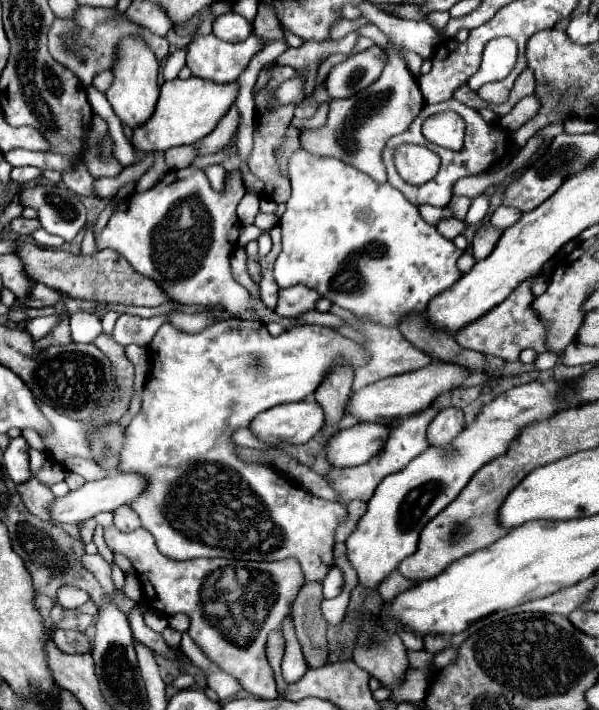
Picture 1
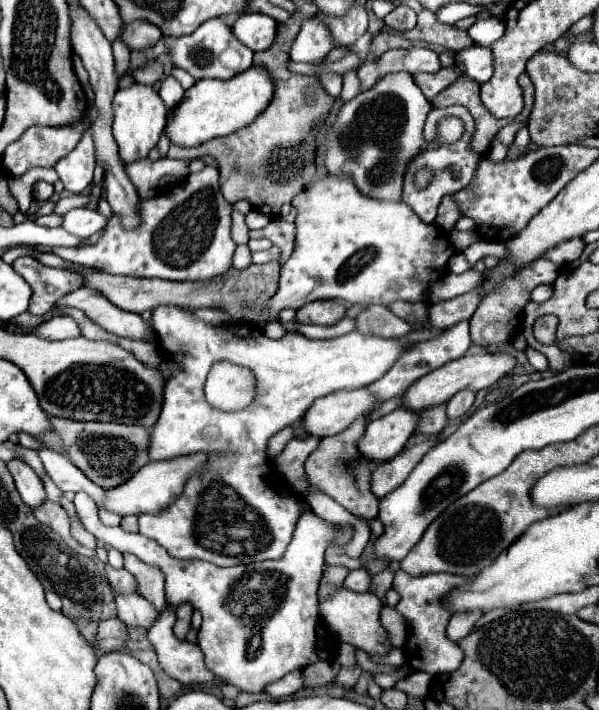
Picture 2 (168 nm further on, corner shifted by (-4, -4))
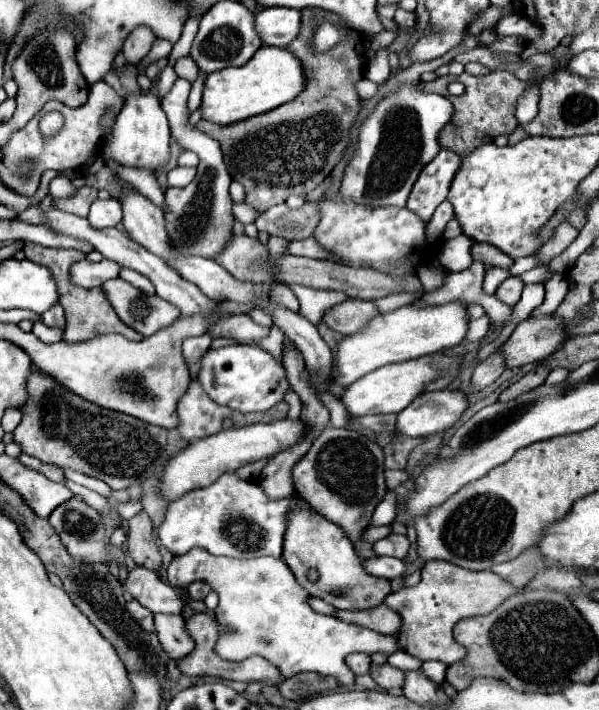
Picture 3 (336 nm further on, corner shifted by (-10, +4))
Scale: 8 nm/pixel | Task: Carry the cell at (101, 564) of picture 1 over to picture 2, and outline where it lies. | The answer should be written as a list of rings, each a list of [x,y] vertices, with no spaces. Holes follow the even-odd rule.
[[[115,596],[117,616],[129,626],[141,626],[149,630],[159,618],[159,612],[143,596]]]

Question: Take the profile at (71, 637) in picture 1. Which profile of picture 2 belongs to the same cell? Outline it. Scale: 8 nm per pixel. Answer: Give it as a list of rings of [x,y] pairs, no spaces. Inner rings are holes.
[[[119,618],[101,620],[99,632],[97,632],[99,654],[105,654],[109,650],[123,650],[125,642],[127,642],[127,636],[129,636],[127,626]]]

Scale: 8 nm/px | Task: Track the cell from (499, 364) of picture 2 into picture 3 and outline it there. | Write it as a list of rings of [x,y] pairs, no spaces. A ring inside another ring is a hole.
[[[555,316],[527,318],[517,324],[507,342],[501,344],[499,352],[505,358],[505,368],[521,368],[549,358],[561,348],[563,340],[565,332]]]

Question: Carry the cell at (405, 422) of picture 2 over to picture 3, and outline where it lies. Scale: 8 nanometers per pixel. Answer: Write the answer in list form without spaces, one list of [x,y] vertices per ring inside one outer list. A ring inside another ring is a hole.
[[[437,390],[417,396],[403,412],[397,414],[397,432],[419,438],[451,428],[465,412],[467,400],[457,390]]]

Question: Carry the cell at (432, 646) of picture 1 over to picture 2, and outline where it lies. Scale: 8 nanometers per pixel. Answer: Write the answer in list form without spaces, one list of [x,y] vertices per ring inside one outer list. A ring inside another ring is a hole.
[[[457,612],[451,616],[451,622],[447,626],[447,636],[453,640],[453,642],[459,642],[461,636],[467,636],[475,622],[483,616],[483,612]]]

